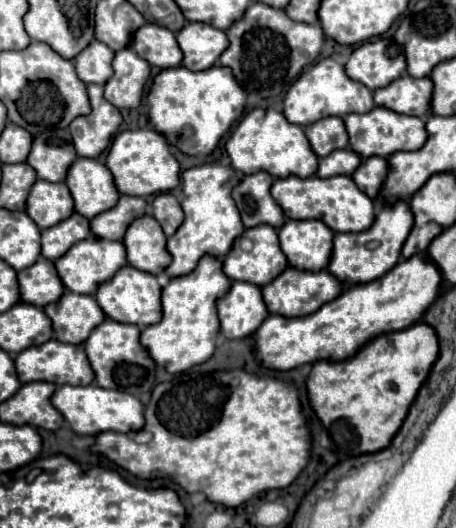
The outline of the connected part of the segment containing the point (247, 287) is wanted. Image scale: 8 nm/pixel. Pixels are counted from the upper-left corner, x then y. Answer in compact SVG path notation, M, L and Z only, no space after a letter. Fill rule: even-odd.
M232 282L230 290L216 300L220 328L226 338L248 338L268 316L260 288L250 282Z

